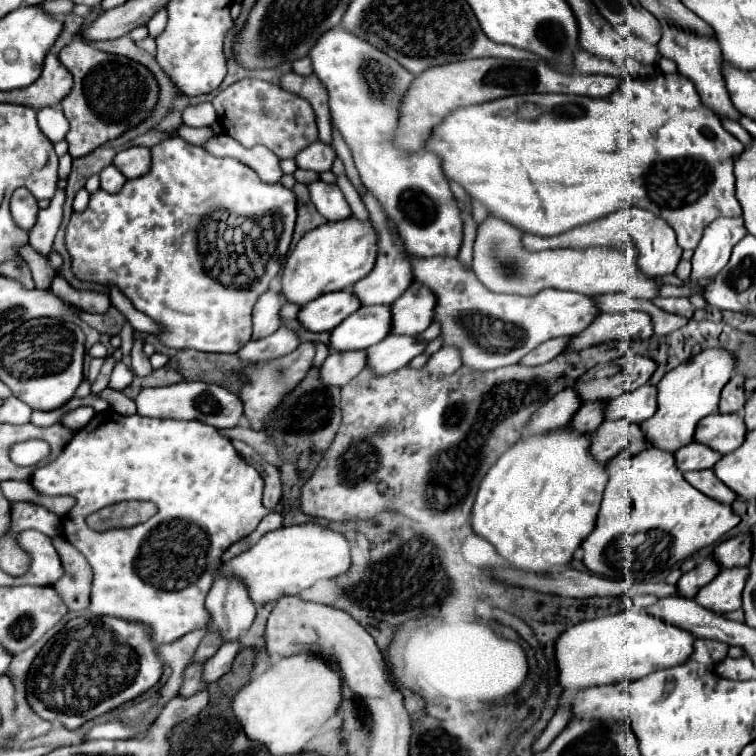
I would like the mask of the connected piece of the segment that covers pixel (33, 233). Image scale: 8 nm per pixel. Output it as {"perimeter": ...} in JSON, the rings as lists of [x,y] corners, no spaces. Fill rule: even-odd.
{"perimeter":[[[59,189],[55,193],[55,197],[51,199],[51,205],[37,213],[37,223],[29,229],[29,245],[41,255],[51,253],[53,237],[55,237],[55,233],[61,225],[61,217],[63,217],[63,201],[65,201],[65,193],[63,193],[63,189]]]}

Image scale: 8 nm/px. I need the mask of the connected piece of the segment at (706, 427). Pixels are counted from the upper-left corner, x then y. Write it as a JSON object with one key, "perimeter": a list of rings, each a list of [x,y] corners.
{"perimeter":[[[713,413],[699,423],[695,441],[701,441],[713,447],[715,451],[727,455],[743,445],[745,435],[747,435],[747,427],[739,413],[731,413],[731,415]]]}

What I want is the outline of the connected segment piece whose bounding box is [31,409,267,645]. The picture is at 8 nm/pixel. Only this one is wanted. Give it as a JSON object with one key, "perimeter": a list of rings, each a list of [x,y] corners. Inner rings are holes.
{"perimeter":[[[113,409],[97,413],[85,429],[73,435],[55,461],[37,467],[31,483],[43,495],[73,495],[77,499],[75,507],[63,517],[63,535],[93,567],[91,615],[113,615],[147,623],[153,629],[153,641],[157,645],[171,643],[209,625],[211,615],[205,607],[205,597],[219,573],[223,551],[255,531],[259,521],[267,515],[267,509],[261,505],[261,475],[237,455],[231,441],[219,435],[215,427],[201,425],[199,421],[141,417],[137,413],[123,417]],[[159,479],[165,481],[165,487],[159,487]],[[129,500],[153,501],[159,505],[159,511],[145,523],[121,531],[97,533],[87,527],[85,517],[89,513]]]}

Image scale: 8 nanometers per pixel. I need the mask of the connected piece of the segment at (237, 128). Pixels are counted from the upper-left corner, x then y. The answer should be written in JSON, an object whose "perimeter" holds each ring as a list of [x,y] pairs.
{"perimeter":[[[241,79],[229,85],[213,99],[213,107],[223,133],[233,135],[233,139],[241,141],[245,147],[265,145],[279,159],[293,159],[299,151],[317,141],[317,125],[313,123],[309,103],[261,79]]]}

